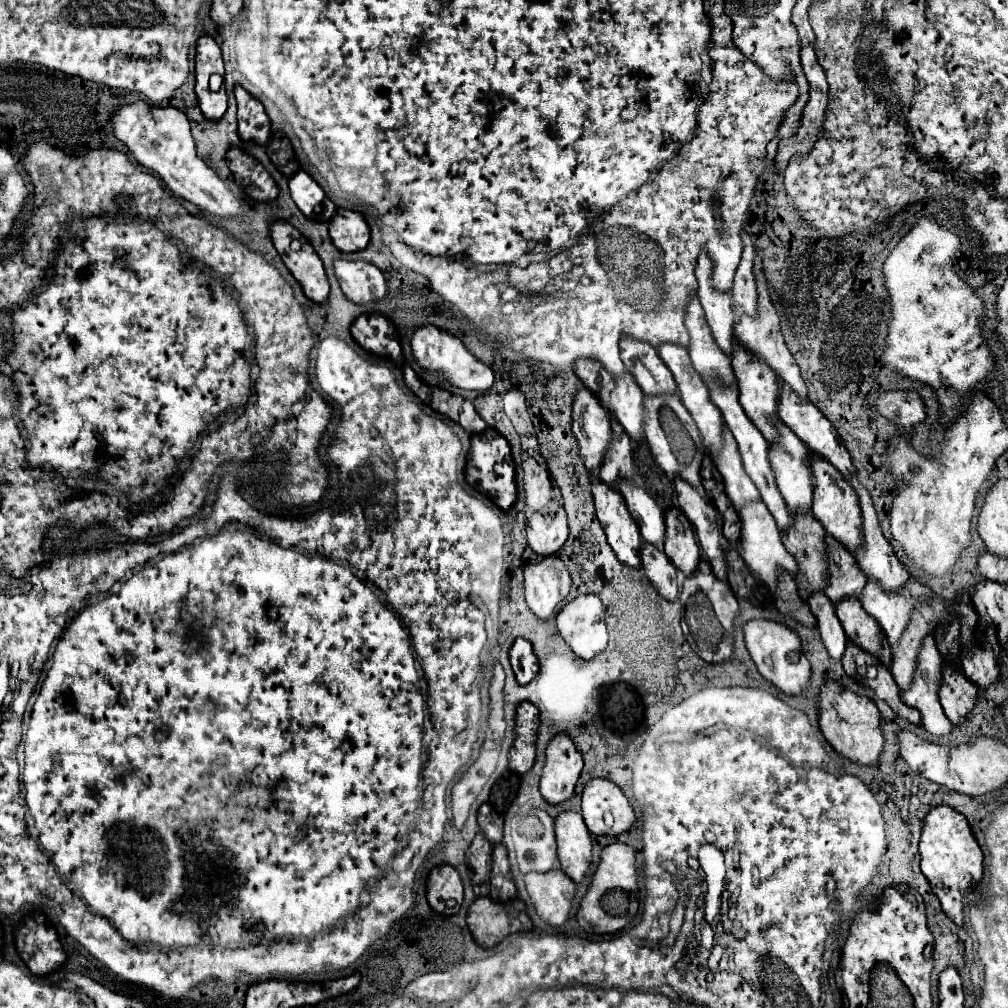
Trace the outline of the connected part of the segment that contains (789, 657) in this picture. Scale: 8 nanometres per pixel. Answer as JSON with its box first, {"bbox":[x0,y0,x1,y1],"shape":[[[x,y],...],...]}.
{"bbox":[745,620,811,696],"shape":[[[751,620],[745,624],[745,646],[763,678],[787,696],[801,696],[811,686],[811,666],[801,650],[801,642],[793,630],[771,620]]]}

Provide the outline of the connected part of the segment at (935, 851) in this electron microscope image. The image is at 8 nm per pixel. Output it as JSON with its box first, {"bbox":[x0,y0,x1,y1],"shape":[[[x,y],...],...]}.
{"bbox":[919,806,983,926],"shape":[[[949,806],[933,808],[925,818],[919,842],[919,854],[921,854],[921,872],[925,874],[935,896],[939,898],[943,912],[957,926],[963,926],[963,892],[973,888],[975,880],[983,878],[983,852],[965,816]]]}

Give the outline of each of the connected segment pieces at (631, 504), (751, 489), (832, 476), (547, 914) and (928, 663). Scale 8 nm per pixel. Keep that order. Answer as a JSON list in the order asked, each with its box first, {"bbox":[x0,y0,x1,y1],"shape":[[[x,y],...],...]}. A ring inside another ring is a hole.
[{"bbox":[619,484,665,550],"shape":[[[623,484],[619,492],[623,494],[627,508],[641,530],[643,540],[663,550],[665,518],[663,518],[661,508],[655,504],[655,500],[643,488],[627,488],[627,484]]]},{"bbox":[717,426,759,510],"shape":[[[723,426],[723,448],[719,454],[717,470],[723,476],[725,482],[725,492],[729,496],[729,500],[733,502],[733,506],[737,510],[741,510],[747,504],[753,504],[759,500],[759,490],[755,488],[755,484],[751,482],[751,478],[743,472],[743,464],[739,460],[739,450],[735,444],[735,438],[731,436],[731,432],[727,432],[727,426]]]},{"bbox":[811,456,863,552],"shape":[[[811,456],[811,464],[815,464],[815,496],[813,496],[813,516],[823,524],[825,532],[833,536],[837,542],[841,542],[849,552],[857,552],[863,546],[863,534],[861,534],[861,508],[859,508],[859,496],[851,488],[831,464],[823,464],[823,460],[815,460]]]},{"bbox":[525,870,575,928],"shape":[[[551,870],[545,874],[525,874],[525,886],[537,914],[551,924],[561,928],[571,914],[575,900],[575,884],[561,870]]]},{"bbox":[901,638,953,738],"shape":[[[935,638],[923,640],[923,652],[919,654],[919,672],[915,672],[915,684],[911,692],[901,694],[903,702],[917,708],[923,718],[923,726],[937,738],[947,738],[953,732],[953,724],[947,720],[939,704],[939,688],[943,678],[943,658],[935,646]]]}]

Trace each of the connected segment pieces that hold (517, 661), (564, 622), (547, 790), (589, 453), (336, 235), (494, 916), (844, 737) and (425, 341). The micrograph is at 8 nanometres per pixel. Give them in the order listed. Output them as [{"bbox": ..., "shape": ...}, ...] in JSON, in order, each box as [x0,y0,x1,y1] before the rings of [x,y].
[{"bbox":[509,638,539,686],"shape":[[[517,638],[509,654],[511,654],[511,666],[513,666],[517,682],[521,686],[529,684],[539,672],[539,664],[537,664],[537,656],[533,654],[533,646],[527,640]]]},{"bbox":[557,594,607,660],"shape":[[[585,594],[571,600],[557,616],[557,628],[571,650],[583,658],[591,660],[591,656],[607,650],[607,628],[605,628],[605,608],[599,596]]]},{"bbox":[539,734,583,806],"shape":[[[567,734],[555,736],[549,742],[545,754],[547,754],[547,762],[541,772],[539,790],[545,802],[555,806],[573,796],[575,784],[583,768],[583,758],[575,750]]]},{"bbox":[573,388,611,470],"shape":[[[583,388],[577,396],[575,396],[575,404],[573,404],[573,434],[577,436],[579,442],[579,454],[585,460],[587,470],[599,470],[605,458],[605,452],[611,444],[611,418],[607,416],[607,410],[599,404],[599,400],[595,400],[595,396]]]},{"bbox":[329,210,369,252],"shape":[[[337,210],[329,222],[329,234],[341,252],[363,250],[369,242],[369,226],[359,212]]]},{"bbox":[467,898,533,948],"shape":[[[477,898],[467,914],[467,926],[475,942],[483,948],[493,948],[513,932],[533,930],[531,918],[521,900],[509,904],[493,904],[489,898]]]},{"bbox":[819,682,885,766],"shape":[[[829,682],[821,690],[819,700],[821,700],[821,714],[819,714],[821,732],[827,738],[827,742],[835,748],[835,752],[861,766],[877,766],[885,750],[885,738],[881,732],[881,714],[877,706],[871,700],[859,698],[849,690],[839,690],[839,684],[835,682]]]},{"bbox":[411,326,495,392],"shape":[[[423,326],[415,332],[415,336],[411,338],[411,346],[413,346],[413,356],[417,360],[417,364],[431,372],[441,376],[443,380],[447,380],[451,386],[457,386],[461,390],[473,390],[473,392],[487,392],[493,386],[495,374],[489,366],[485,366],[483,362],[479,362],[465,346],[459,338],[435,328],[435,326]]]}]

